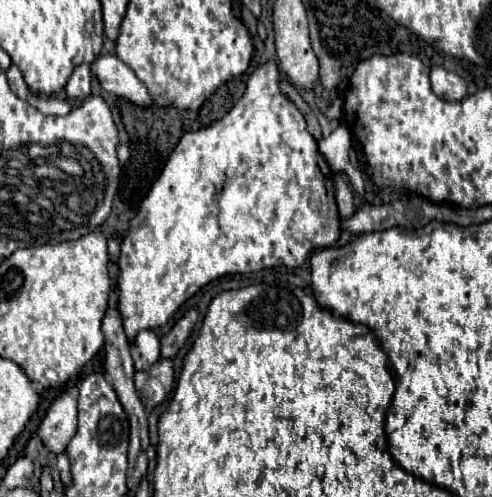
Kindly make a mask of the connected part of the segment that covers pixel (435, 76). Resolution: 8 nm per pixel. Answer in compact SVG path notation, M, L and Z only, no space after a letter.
M435 66L435 68L431 68L429 80L431 80L431 88L433 88L433 92L435 92L441 100L457 102L457 100L461 100L461 98L467 96L467 88L465 88L463 78L457 76L455 72L445 70L443 66Z

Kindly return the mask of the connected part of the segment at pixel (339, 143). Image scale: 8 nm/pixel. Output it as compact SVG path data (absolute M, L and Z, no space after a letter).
M343 124L331 136L319 140L319 150L325 156L331 170L347 174L351 186L359 194L363 194L363 176L349 160L349 146L351 146L351 134Z

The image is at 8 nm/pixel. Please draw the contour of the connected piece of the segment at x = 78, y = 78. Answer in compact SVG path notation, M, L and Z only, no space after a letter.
M81 64L75 68L75 72L71 74L67 86L65 86L65 94L67 98L85 98L91 94L91 82L93 78L89 76L89 64Z

